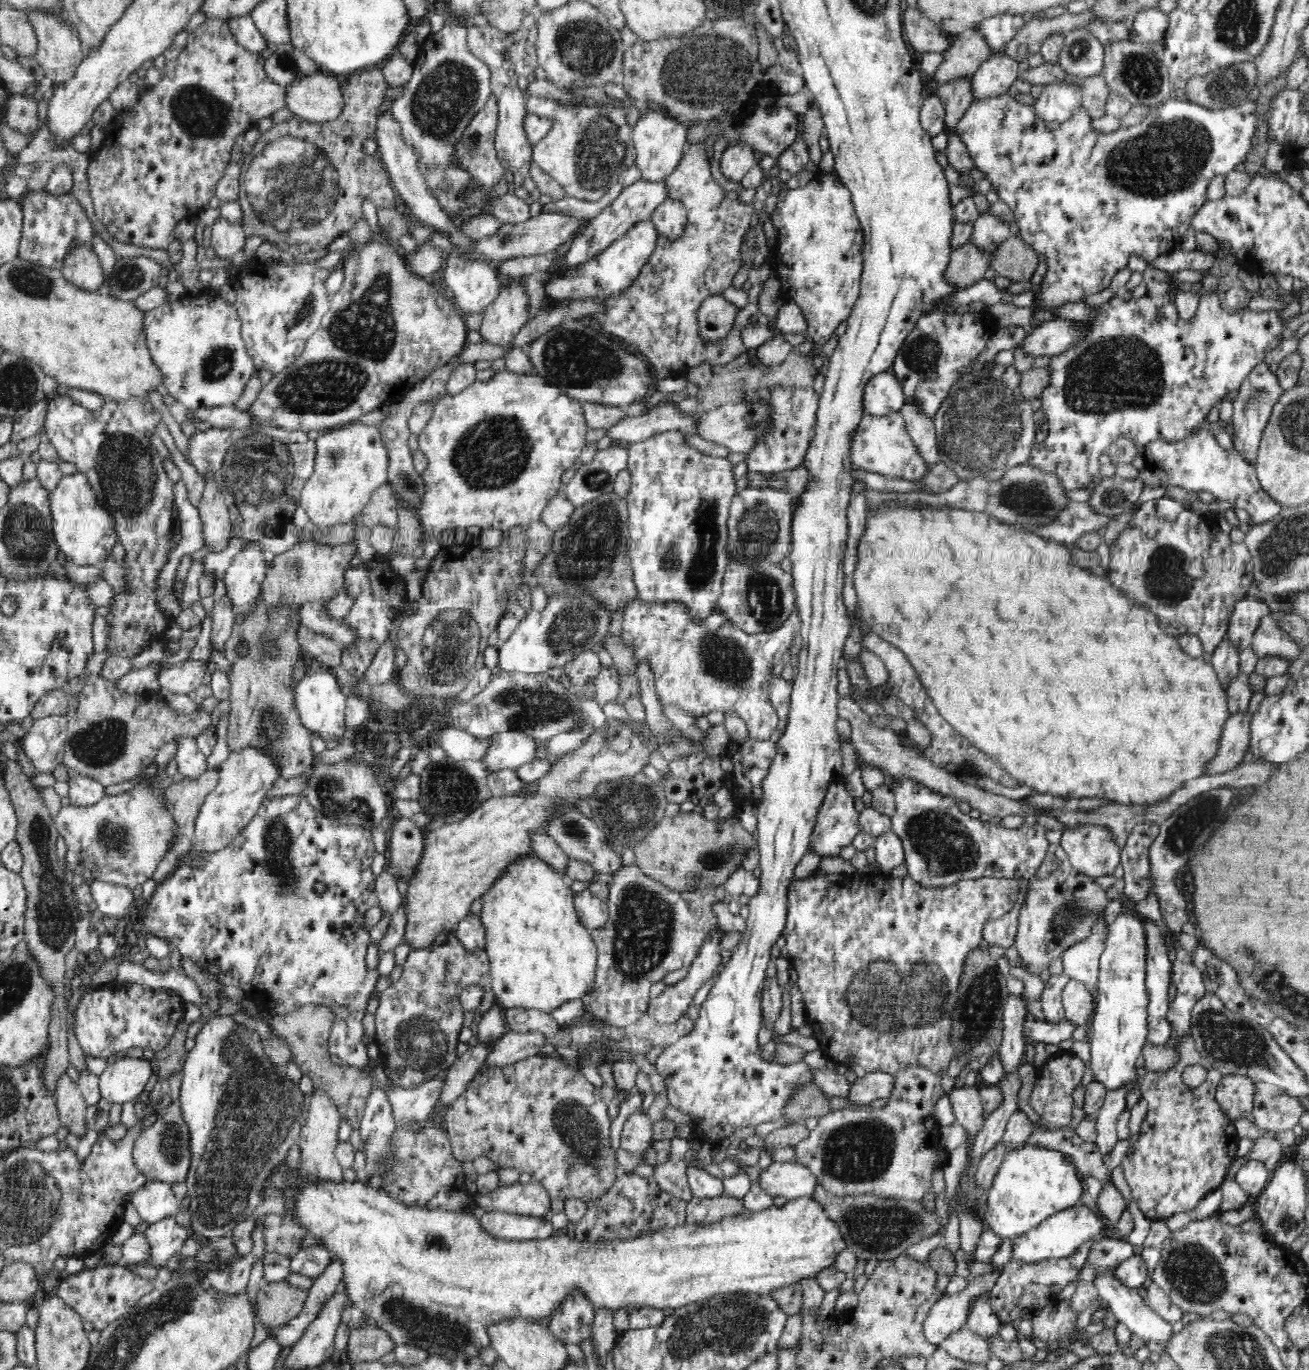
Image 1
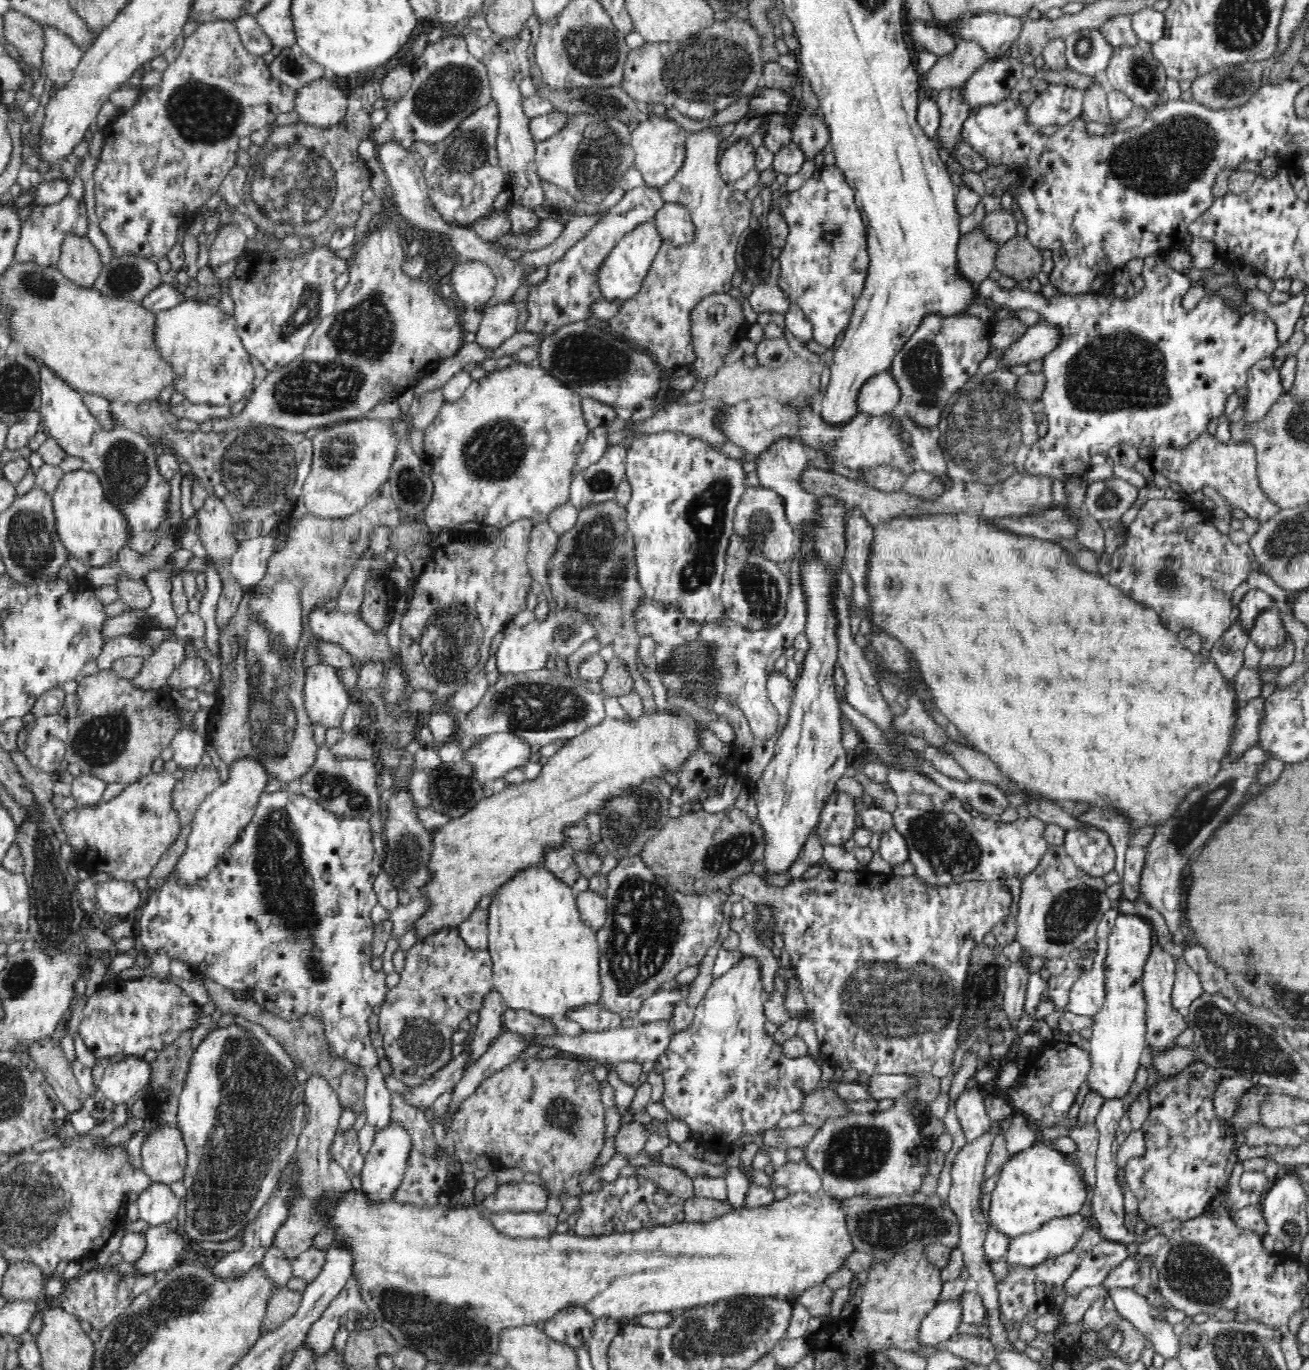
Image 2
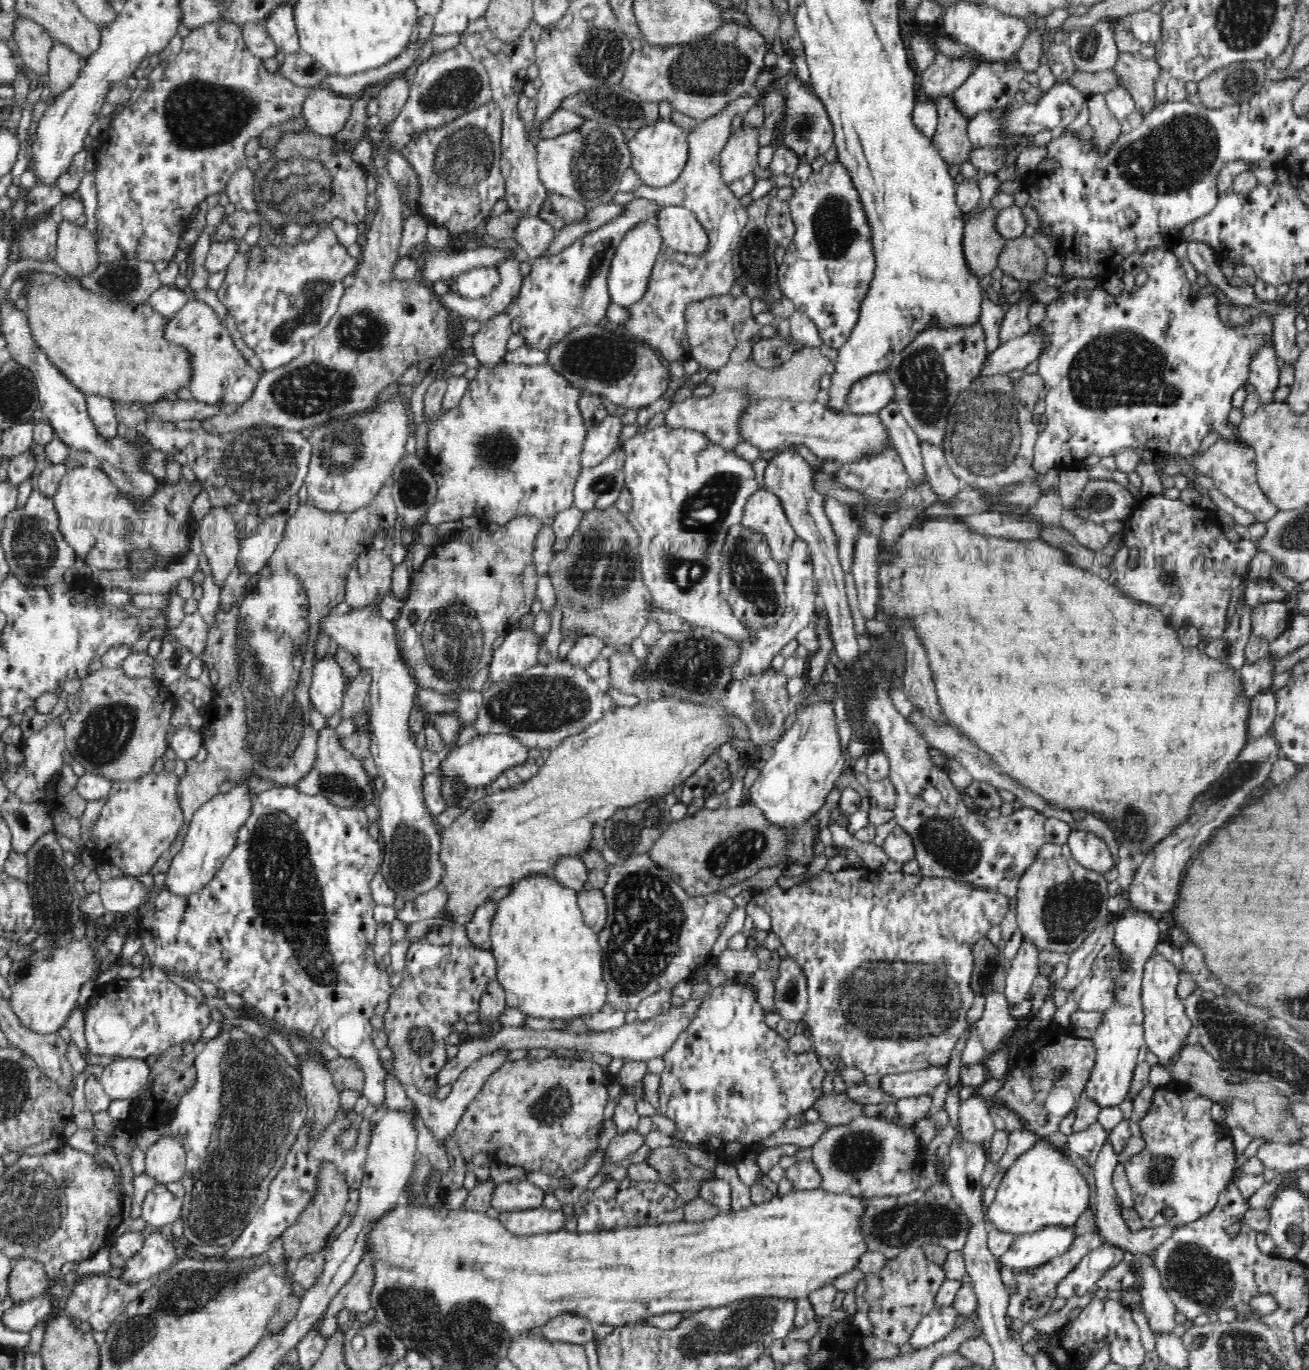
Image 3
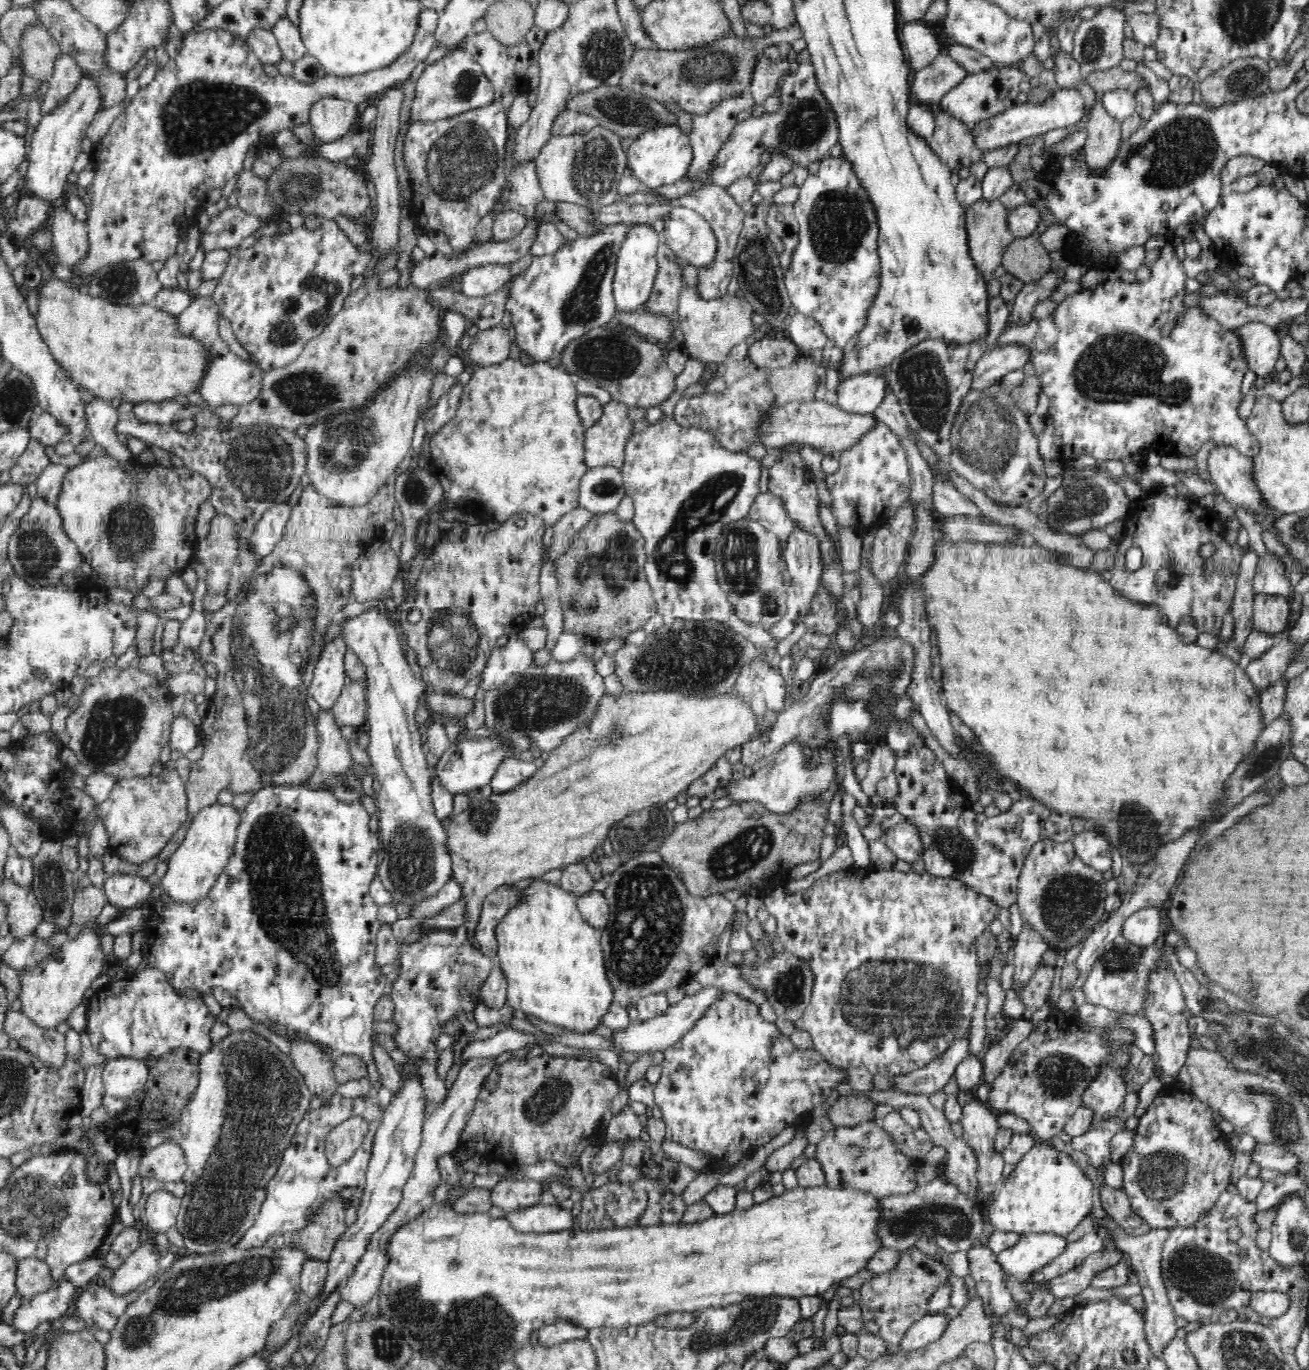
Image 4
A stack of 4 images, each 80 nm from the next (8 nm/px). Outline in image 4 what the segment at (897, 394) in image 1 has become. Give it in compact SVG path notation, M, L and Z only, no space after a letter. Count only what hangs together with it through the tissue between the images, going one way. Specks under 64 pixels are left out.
M874 373L852 374L840 381L838 409L854 414L873 414L886 396L886 381Z

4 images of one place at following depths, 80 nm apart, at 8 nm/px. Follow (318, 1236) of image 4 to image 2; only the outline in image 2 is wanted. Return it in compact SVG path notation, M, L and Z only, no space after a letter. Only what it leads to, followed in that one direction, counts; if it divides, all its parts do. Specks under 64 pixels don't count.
M310 1073L308 1080L304 1082L304 1090L307 1107L309 1107L308 1120L297 1140L295 1150L304 1174L302 1174L302 1182L298 1188L298 1196L294 1200L294 1208L274 1238L274 1245L282 1249L291 1260L313 1248L314 1238L324 1228L329 1227L328 1224L330 1224L334 1208L336 1208L334 1205L336 1200L342 1200L344 1196L348 1196L348 1192L352 1188L350 1177L329 1153L329 1144L336 1134L339 1116L344 1109L340 1105L338 1095L332 1089L328 1079L320 1074Z

